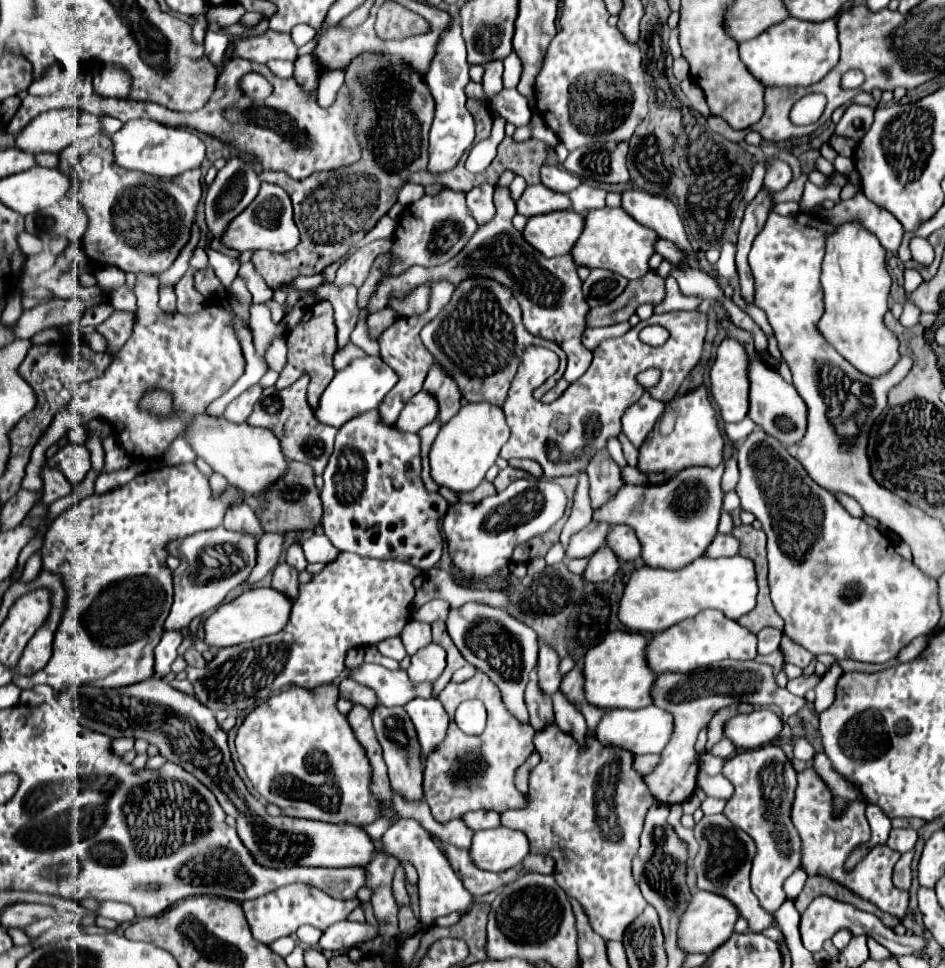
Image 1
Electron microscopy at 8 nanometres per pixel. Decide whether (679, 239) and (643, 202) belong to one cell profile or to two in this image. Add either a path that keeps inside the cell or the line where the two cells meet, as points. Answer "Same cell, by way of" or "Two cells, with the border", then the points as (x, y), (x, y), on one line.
Same cell, by way of (664, 216)

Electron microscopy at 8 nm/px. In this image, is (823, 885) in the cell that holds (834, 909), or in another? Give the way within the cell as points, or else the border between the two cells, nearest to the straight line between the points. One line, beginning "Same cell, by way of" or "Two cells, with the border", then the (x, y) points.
Two cells, with the border (814, 898), (826, 895), (842, 902), (849, 902), (864, 912), (874, 914), (888, 928), (894, 929)

